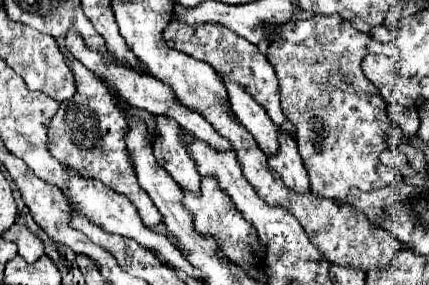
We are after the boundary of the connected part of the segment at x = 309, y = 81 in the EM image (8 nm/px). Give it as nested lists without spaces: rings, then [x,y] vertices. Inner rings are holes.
[[[312,16],[304,20],[290,20],[282,24],[278,42],[268,46],[268,60],[280,80],[282,110],[284,116],[296,126],[296,144],[302,162],[310,176],[310,190],[320,198],[348,198],[350,188],[370,192],[402,182],[402,174],[396,168],[388,168],[378,160],[378,154],[388,148],[386,138],[390,134],[402,134],[392,124],[386,112],[386,100],[378,94],[372,82],[366,80],[360,62],[368,54],[390,54],[394,44],[378,44],[372,36],[358,32],[350,22],[340,16]]]

